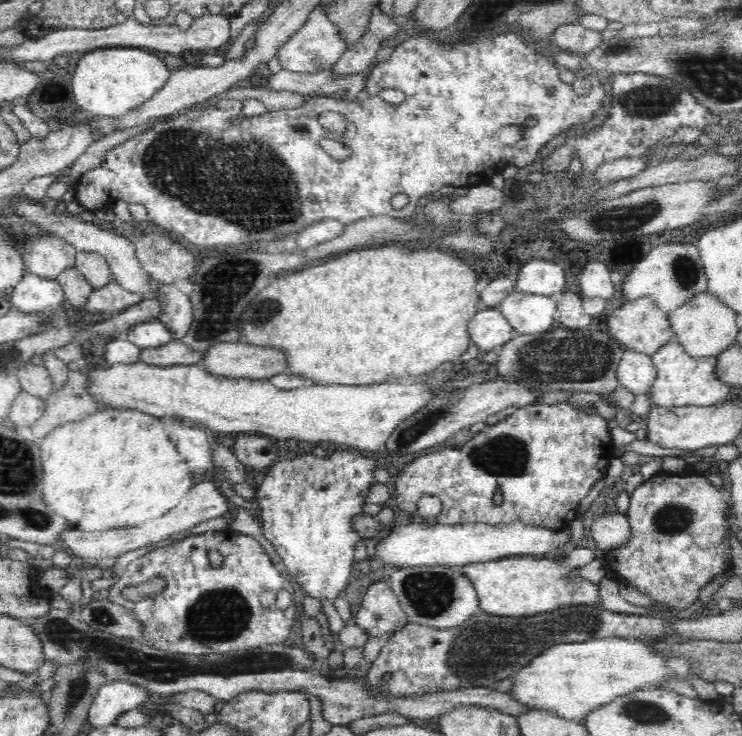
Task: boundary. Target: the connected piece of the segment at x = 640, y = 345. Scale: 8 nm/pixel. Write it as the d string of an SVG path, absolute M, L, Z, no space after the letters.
M653 296L626 298L623 304L610 314L606 330L624 347L652 355L658 348L676 338L670 320L670 313L662 310Z

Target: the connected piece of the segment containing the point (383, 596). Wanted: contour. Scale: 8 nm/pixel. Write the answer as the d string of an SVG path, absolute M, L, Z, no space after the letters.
M389 583L371 584L355 615L355 623L368 631L370 637L380 637L393 629L400 630L406 622L406 615Z

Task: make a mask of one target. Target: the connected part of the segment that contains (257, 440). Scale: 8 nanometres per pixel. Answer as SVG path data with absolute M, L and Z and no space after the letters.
M254 433L238 434L230 448L238 460L250 470L266 469L279 457L270 454L272 444L266 438Z

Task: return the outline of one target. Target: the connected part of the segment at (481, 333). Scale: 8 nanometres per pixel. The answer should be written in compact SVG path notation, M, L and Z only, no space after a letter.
M496 305L480 309L469 322L468 330L482 353L510 342L515 328L502 314L501 307Z

